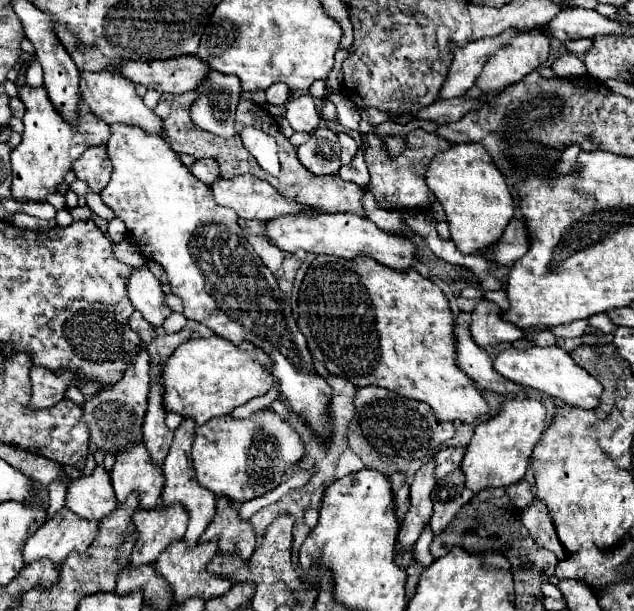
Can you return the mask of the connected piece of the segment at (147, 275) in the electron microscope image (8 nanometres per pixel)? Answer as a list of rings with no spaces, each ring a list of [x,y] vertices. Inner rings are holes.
[[[138,267],[132,271],[126,283],[128,299],[132,301],[134,309],[142,313],[142,317],[152,323],[154,327],[160,327],[162,321],[172,313],[164,303],[164,293],[160,287],[160,281],[144,267]]]

